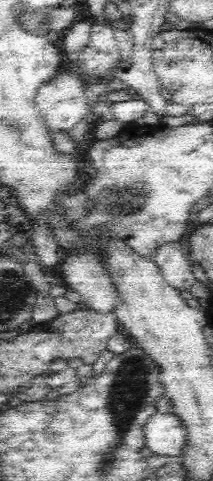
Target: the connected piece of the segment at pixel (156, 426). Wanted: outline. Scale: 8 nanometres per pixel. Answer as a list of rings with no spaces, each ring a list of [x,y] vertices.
[[[158,411],[151,420],[148,420],[144,435],[145,446],[158,456],[180,459],[188,444],[188,431],[174,413],[164,414]]]

